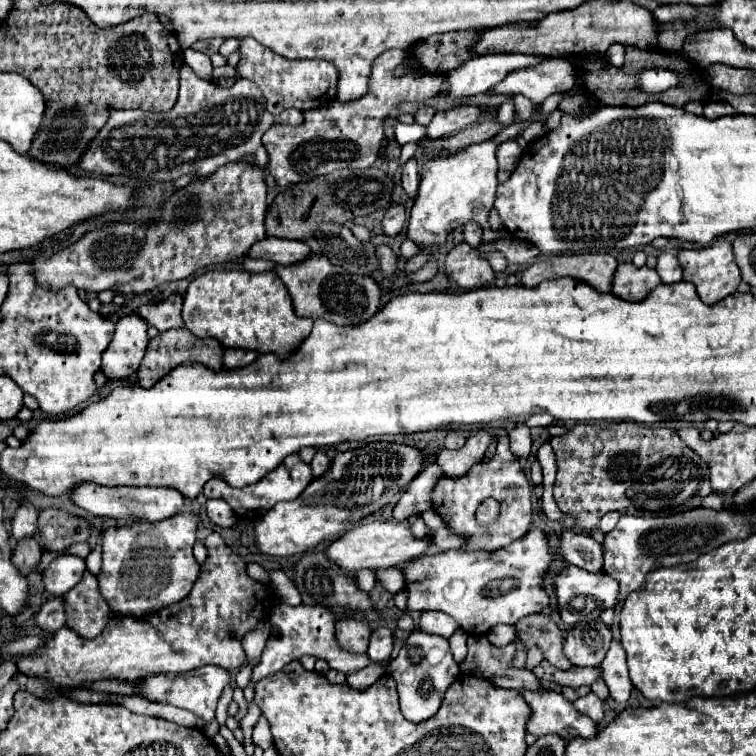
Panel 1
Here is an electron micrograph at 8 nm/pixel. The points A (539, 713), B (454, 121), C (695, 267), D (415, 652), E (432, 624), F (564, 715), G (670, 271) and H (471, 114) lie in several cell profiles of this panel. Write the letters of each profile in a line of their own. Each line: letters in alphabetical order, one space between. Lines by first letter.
A F
B H
C
D
E
G

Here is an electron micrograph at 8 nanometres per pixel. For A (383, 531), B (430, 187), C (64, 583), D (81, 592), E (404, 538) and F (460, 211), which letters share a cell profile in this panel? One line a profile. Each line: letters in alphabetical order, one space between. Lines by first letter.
A E
B F
C
D

